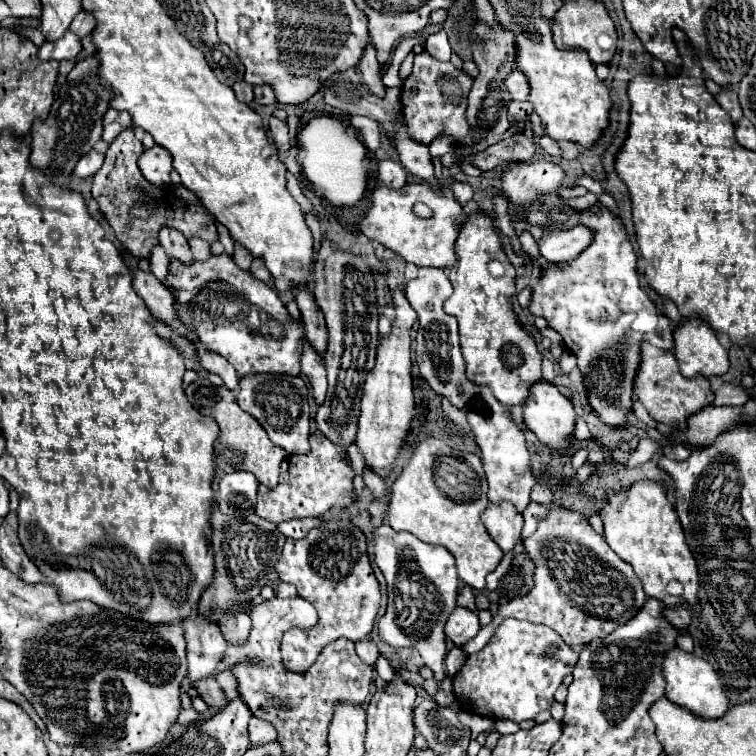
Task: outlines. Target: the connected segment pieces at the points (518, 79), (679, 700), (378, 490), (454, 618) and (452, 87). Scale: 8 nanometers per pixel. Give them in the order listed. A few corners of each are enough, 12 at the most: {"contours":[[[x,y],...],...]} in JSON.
{"contours":[[[511,70],[505,86],[513,100],[527,100],[529,84],[519,70]],[[677,648],[665,656],[665,696],[703,720],[729,700],[707,660]],[[365,468],[365,484],[375,498],[387,496],[385,482]],[[455,608],[445,624],[445,634],[457,646],[479,632],[479,616]],[[429,52],[403,80],[409,132],[471,140],[465,124],[473,78]]]}

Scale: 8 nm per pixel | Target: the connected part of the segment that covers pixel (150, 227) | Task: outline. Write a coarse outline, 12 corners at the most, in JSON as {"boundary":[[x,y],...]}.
{"boundary":[[121,132],[93,176],[117,240],[149,258],[161,226],[217,240],[213,216],[151,186]]}

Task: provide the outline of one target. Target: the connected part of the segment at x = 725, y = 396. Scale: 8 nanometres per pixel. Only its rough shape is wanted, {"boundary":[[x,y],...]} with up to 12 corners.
{"boundary":[[725,382],[715,392],[715,406],[743,406],[747,392]]}

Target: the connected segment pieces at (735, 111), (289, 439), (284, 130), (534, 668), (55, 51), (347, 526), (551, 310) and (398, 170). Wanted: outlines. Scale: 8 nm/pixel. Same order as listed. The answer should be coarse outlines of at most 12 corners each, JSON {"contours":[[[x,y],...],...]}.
{"contours":[[[735,90],[715,96],[721,108],[725,108],[733,122],[743,116]],[[245,376],[237,400],[287,454],[309,452],[299,376]],[[271,118],[269,130],[277,150],[291,148],[289,128],[285,122]],[[507,618],[453,678],[461,710],[523,722],[579,654]],[[67,32],[61,40],[45,42],[39,60],[71,60],[81,52],[77,36]],[[349,520],[287,538],[275,566],[319,614],[289,630],[283,666],[307,672],[379,612],[367,542]],[[607,210],[593,244],[543,268],[529,310],[577,356],[609,426],[631,412],[639,344],[673,328]],[[393,160],[379,162],[377,178],[399,190],[407,182],[407,172]]]}

